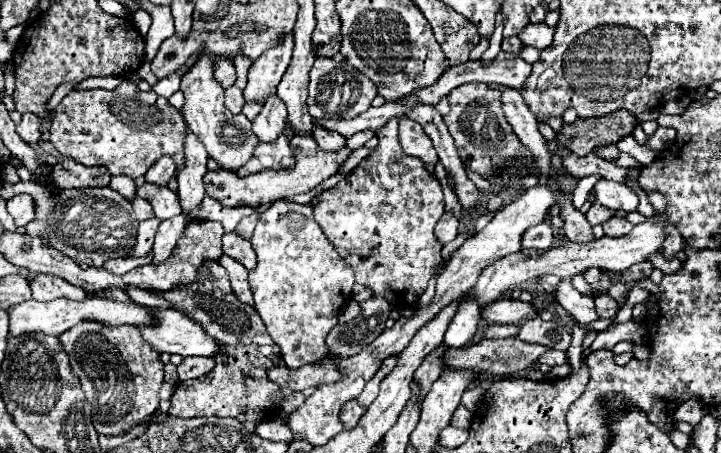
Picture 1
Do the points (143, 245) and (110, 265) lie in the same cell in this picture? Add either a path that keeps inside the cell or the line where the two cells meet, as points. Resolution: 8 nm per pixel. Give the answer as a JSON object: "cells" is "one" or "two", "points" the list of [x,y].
{"cells":"two","points":[[129,257],[140,258],[152,252]]}

